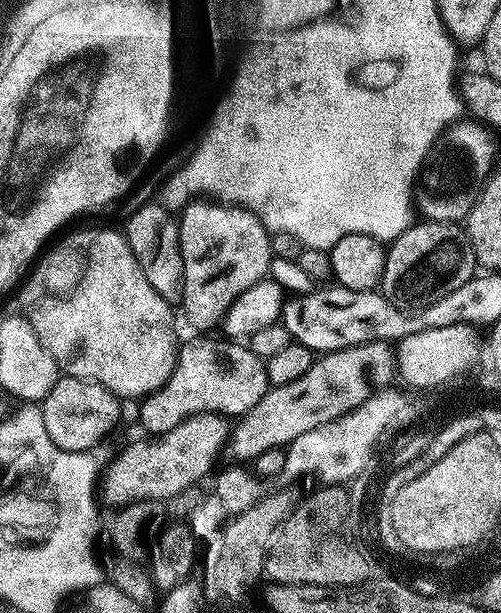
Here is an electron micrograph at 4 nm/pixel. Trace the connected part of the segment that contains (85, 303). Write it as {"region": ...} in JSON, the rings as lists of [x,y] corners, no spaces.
{"region":[[[112,226],[100,229],[104,236],[92,240],[96,248],[88,252],[92,260],[88,260],[88,276],[84,276],[84,284],[76,288],[76,296],[40,300],[40,308],[36,308],[34,334],[38,334],[38,342],[46,346],[63,375],[95,380],[121,398],[143,398],[157,392],[170,378],[176,365],[178,343],[176,324],[172,321],[173,305],[164,300],[150,284],[150,278],[146,278],[134,250],[128,245],[127,235],[123,231],[115,232]]]}

